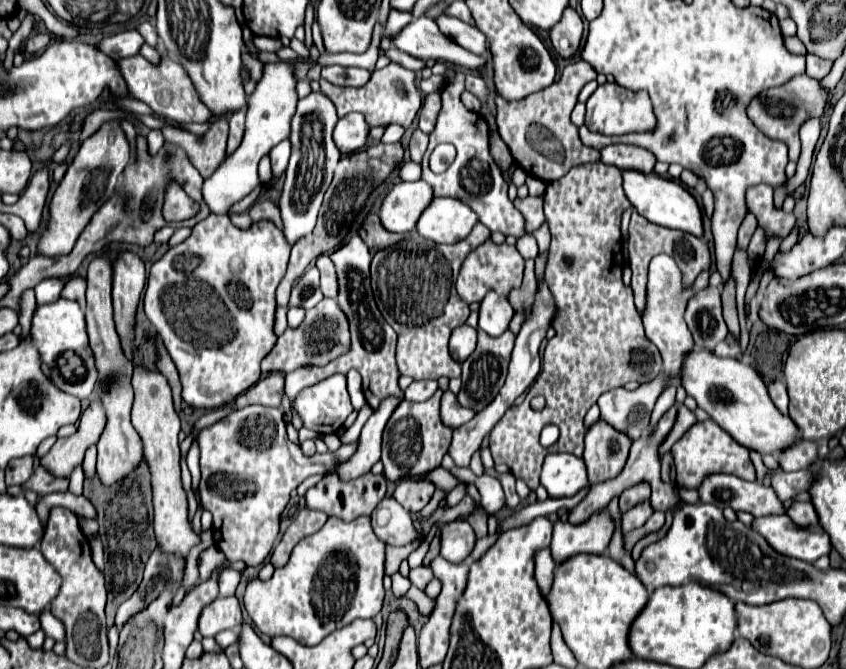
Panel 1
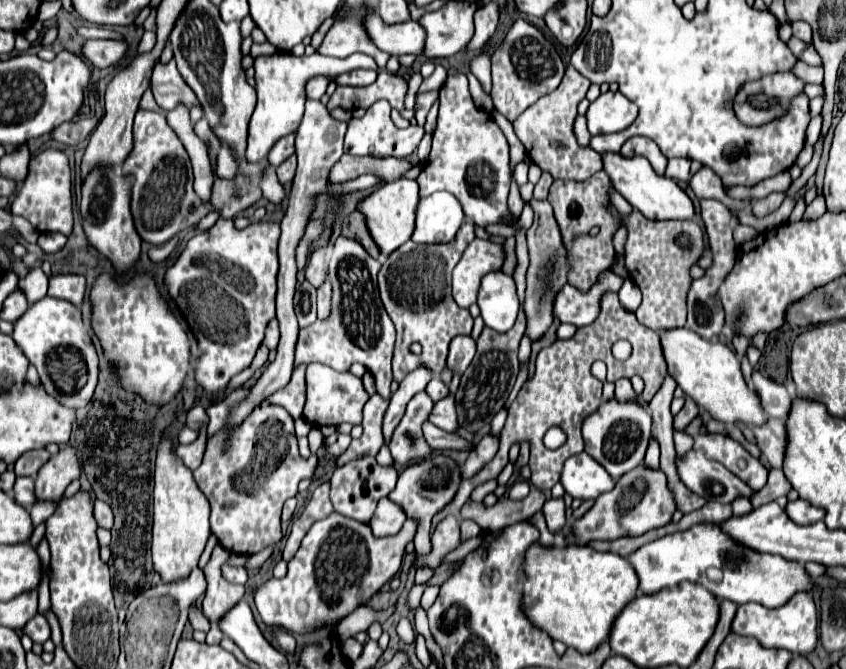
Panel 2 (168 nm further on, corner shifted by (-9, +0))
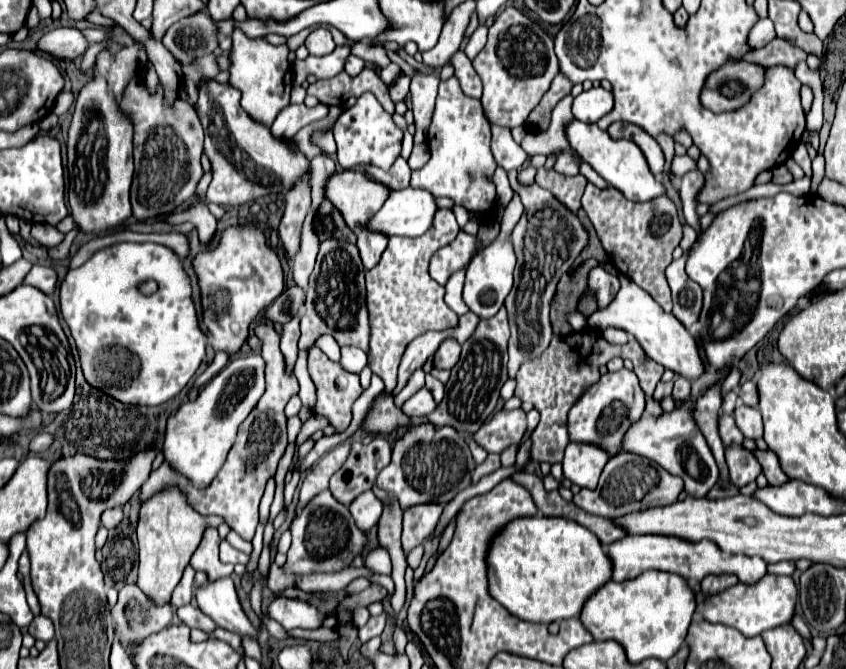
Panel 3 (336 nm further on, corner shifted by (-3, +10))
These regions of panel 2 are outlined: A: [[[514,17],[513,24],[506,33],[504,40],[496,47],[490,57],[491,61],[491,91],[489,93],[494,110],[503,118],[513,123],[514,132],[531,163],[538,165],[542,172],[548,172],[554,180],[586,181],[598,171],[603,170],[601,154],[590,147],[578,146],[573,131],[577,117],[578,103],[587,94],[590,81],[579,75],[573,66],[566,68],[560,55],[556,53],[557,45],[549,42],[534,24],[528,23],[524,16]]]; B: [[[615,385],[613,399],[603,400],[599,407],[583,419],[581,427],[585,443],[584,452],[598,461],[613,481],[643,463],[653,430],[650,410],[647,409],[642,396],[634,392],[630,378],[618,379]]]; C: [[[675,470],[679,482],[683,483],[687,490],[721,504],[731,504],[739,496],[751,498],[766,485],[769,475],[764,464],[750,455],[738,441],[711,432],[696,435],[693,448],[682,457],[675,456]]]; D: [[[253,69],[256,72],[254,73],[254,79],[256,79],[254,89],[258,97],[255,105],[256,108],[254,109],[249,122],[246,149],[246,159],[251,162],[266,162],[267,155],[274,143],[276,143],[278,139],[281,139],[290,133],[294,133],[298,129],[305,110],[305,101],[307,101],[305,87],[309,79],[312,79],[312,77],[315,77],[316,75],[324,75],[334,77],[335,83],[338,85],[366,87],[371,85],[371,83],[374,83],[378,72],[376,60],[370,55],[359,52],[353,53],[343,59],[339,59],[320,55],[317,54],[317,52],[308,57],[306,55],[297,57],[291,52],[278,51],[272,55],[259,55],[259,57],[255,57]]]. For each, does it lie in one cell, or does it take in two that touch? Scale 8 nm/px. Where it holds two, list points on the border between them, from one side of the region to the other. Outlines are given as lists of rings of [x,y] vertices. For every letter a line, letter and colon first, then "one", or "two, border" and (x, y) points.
A: two, border (566, 68), (557, 87), (534, 102), (513, 122)
B: two, border (614, 396), (619, 399), (634, 399), (645, 405)
C: two, border (692, 448), (709, 458), (721, 462), (754, 492)
D: two, border (377, 70), (363, 67), (353, 68), (334, 77)

